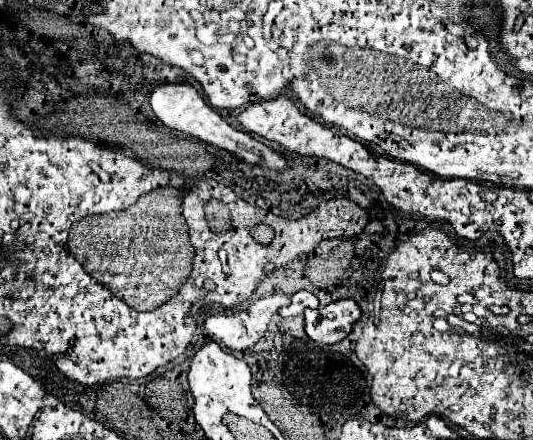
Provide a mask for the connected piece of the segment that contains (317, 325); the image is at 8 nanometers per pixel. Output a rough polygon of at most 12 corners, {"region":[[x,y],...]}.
{"region":[[353,299],[305,311],[305,333],[341,343],[361,319]]}

